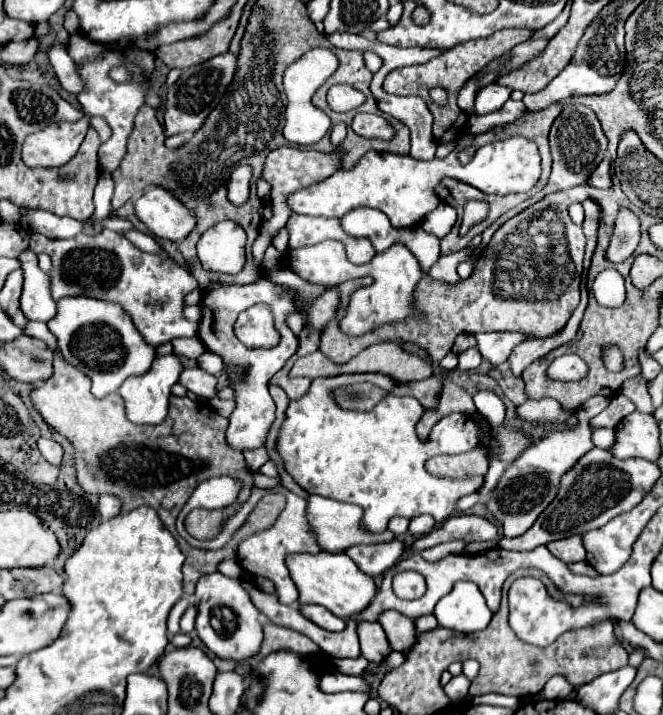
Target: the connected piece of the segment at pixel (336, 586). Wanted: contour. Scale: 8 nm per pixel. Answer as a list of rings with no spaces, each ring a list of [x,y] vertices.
[[[322,551],[316,555],[308,555],[308,553],[290,555],[286,563],[288,563],[290,575],[294,577],[294,583],[300,591],[298,603],[302,603],[302,605],[322,605],[322,607],[334,611],[334,615],[348,619],[348,617],[364,611],[376,595],[374,579],[370,575],[362,573],[346,553]]]

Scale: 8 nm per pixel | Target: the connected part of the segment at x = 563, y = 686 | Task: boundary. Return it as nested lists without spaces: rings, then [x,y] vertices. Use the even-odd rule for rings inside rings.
[[[556,675],[556,677],[552,677],[542,687],[542,691],[538,693],[538,697],[542,697],[542,699],[566,699],[572,693],[572,689],[574,687],[566,679],[562,679],[560,675]]]

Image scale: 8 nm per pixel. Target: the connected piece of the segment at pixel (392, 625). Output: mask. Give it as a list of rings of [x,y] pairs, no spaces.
[[[386,611],[378,623],[384,627],[384,631],[388,635],[388,641],[390,641],[394,651],[406,653],[406,651],[410,651],[416,645],[414,621],[404,617],[402,613]]]

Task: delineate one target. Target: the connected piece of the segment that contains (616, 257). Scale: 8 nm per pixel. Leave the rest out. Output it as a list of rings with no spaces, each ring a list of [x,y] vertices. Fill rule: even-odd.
[[[621,209],[616,218],[621,218],[621,224],[624,225],[614,227],[606,257],[614,263],[620,263],[632,256],[640,241],[641,232],[638,217],[631,210]]]

